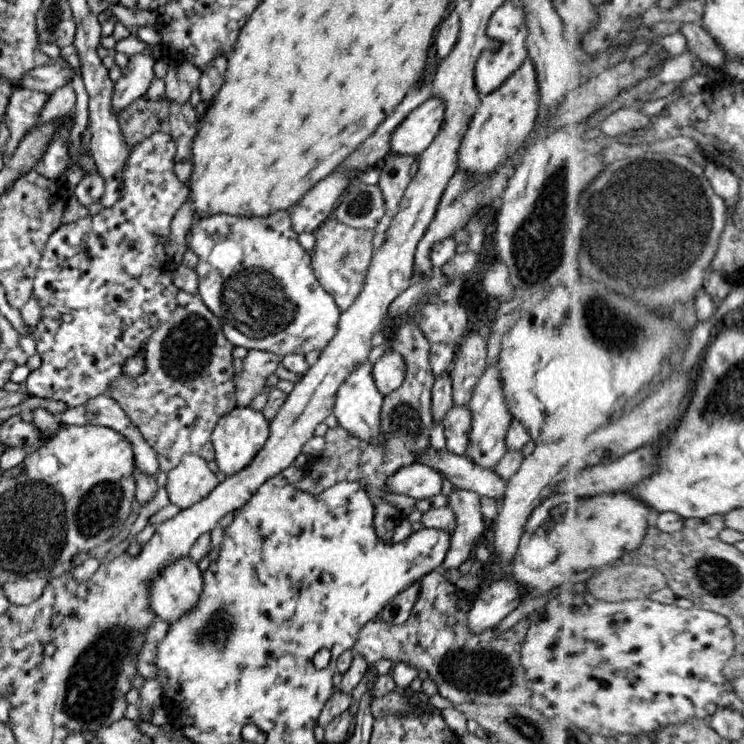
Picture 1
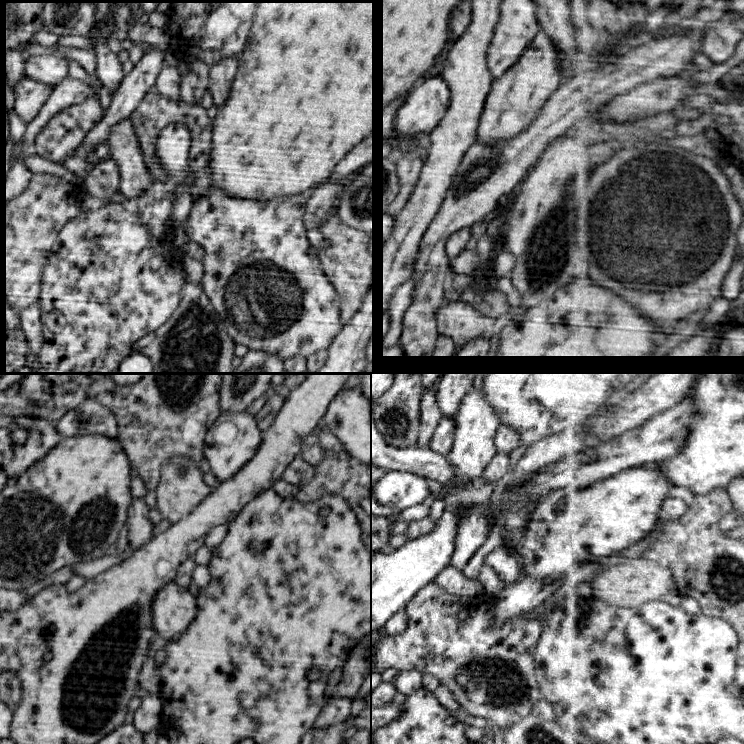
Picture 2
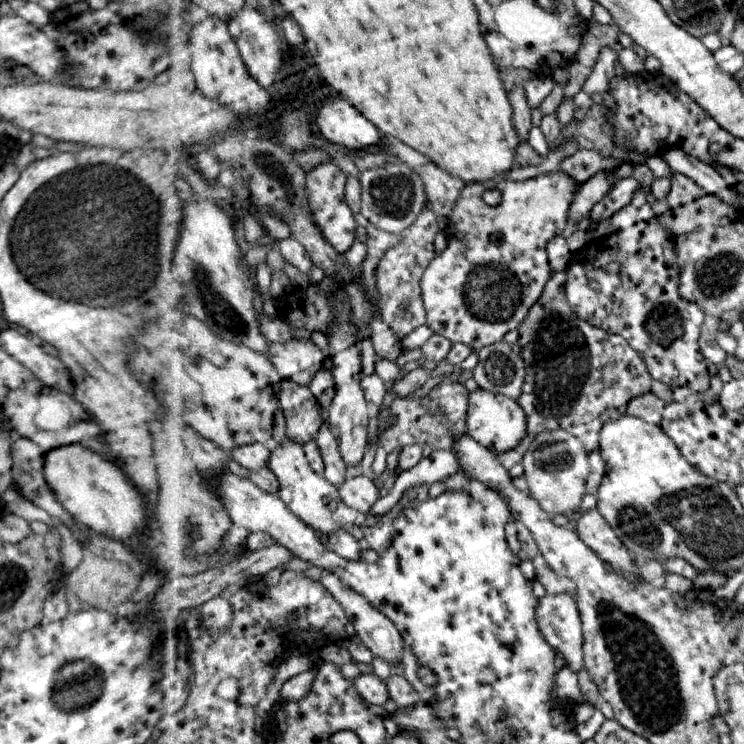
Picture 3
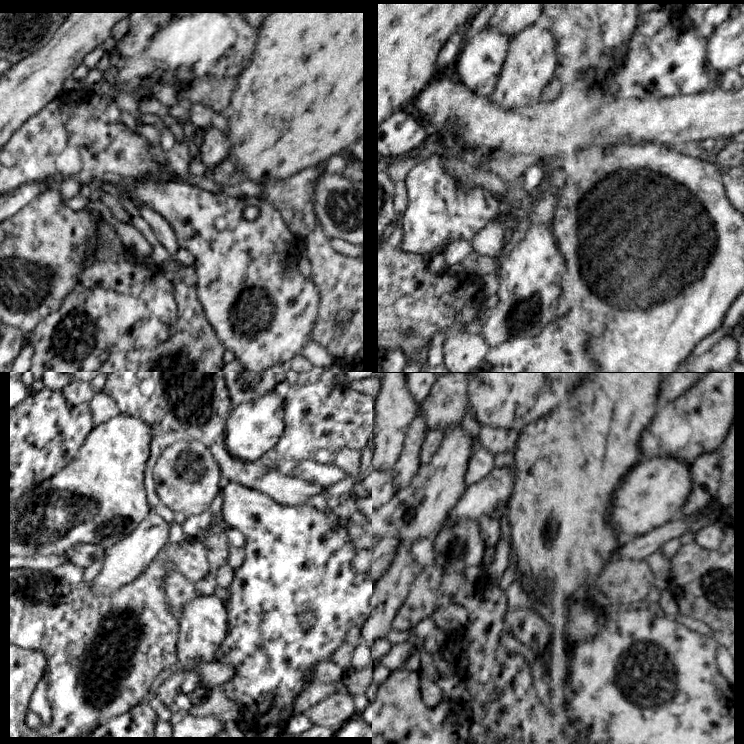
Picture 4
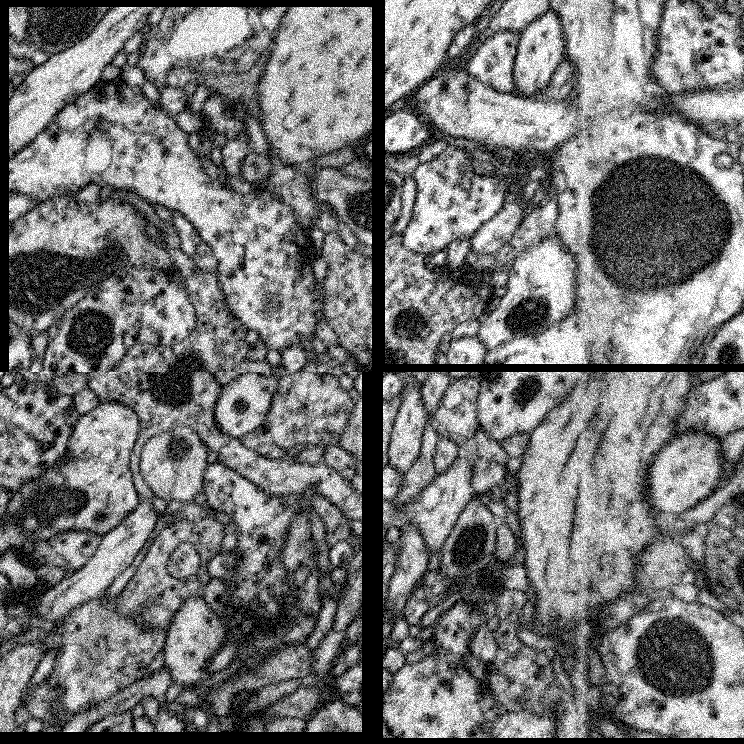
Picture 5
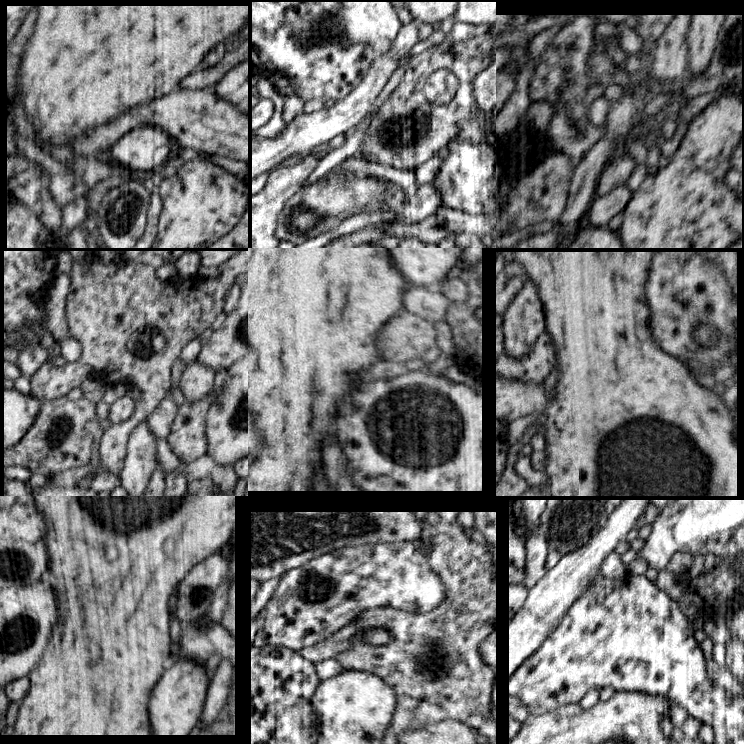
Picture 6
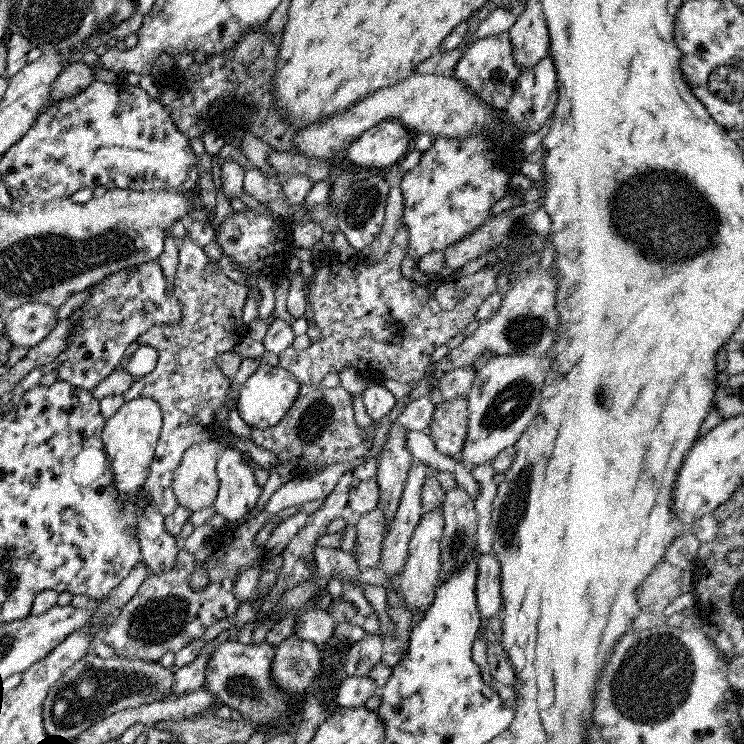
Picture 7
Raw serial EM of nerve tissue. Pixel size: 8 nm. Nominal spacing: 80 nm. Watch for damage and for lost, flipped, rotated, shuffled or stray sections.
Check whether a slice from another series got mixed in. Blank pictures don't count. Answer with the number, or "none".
none

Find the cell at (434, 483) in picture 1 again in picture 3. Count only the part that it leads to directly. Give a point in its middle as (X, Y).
(359, 492)

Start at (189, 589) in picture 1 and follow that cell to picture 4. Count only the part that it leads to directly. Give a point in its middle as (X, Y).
(202, 623)

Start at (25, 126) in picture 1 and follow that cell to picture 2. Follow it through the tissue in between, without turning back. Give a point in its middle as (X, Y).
(28, 95)

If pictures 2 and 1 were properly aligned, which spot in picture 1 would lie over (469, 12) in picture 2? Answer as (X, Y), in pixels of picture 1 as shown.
(457, 33)

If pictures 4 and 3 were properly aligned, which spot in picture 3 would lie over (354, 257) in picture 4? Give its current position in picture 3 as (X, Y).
(390, 245)

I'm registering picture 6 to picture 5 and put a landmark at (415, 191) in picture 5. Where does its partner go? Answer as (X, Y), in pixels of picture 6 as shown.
(160, 205)

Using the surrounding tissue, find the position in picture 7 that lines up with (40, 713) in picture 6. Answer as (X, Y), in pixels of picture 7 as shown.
(530, 482)

